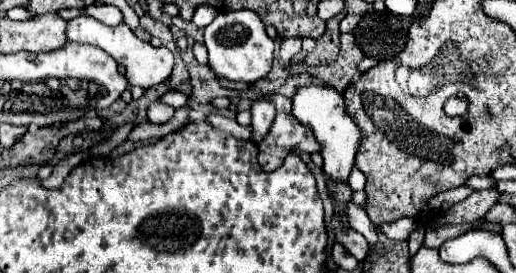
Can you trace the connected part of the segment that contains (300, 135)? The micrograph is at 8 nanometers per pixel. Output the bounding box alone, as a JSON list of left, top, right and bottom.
[259,113,319,171]

